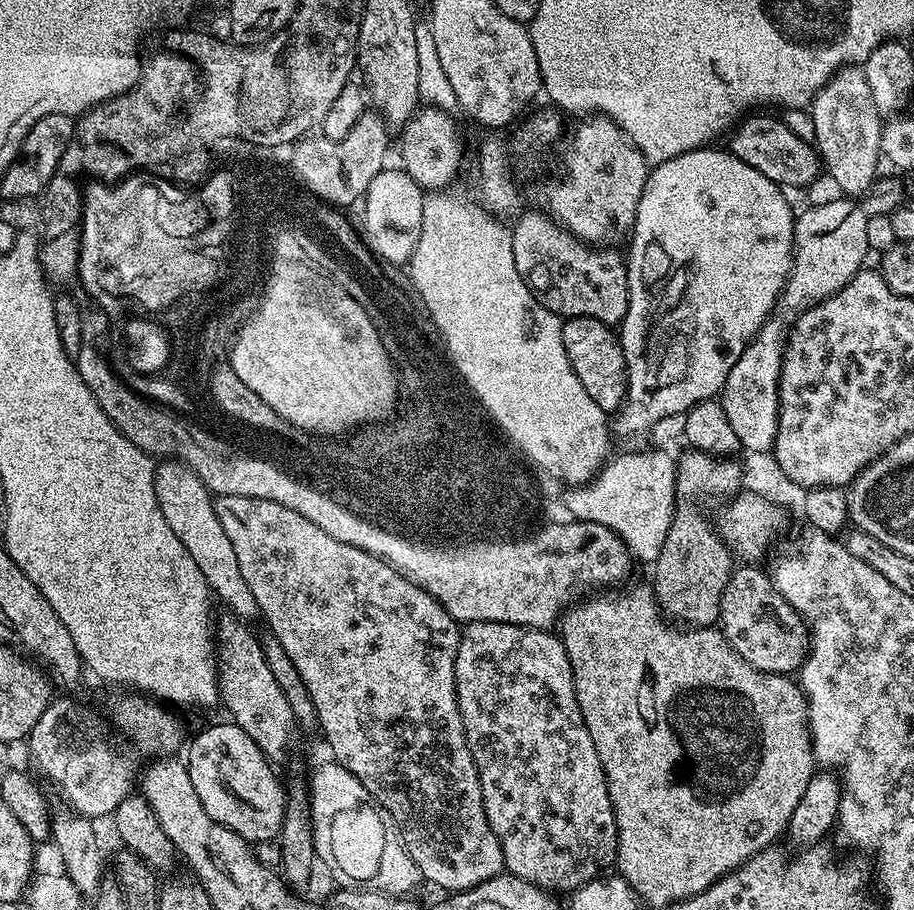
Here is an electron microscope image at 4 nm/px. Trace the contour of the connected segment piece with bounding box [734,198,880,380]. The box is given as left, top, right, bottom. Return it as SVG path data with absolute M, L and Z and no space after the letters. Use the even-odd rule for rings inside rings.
M839 199L816 204L795 217L792 270L788 273L788 280L772 315L764 323L766 330L756 333L742 358L734 362L734 370L758 370L758 380L774 380L774 376L780 376L782 366L778 364L782 362L778 362L778 358L784 358L789 328L795 324L797 316L813 304L829 300L865 267L864 259L870 256L866 240L866 224L870 221L868 212L872 212L872 208L880 208L880 200L872 200L868 208L861 208L859 199Z

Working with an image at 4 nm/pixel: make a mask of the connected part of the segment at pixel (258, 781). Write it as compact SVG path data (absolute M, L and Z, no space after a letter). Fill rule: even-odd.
M225 722L225 724L212 724L205 732L196 736L192 749L186 755L190 782L194 782L194 790L198 790L198 798L202 806L206 806L206 814L214 818L222 826L234 830L243 840L249 842L275 841L280 834L280 827L284 821L284 809L286 807L286 788L280 785L276 772L268 757L262 754L262 750L237 724Z

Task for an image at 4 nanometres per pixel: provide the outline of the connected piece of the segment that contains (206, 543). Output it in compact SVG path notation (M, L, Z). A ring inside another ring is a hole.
M160 462L156 464L156 497L170 530L174 530L194 562L198 562L198 569L202 570L215 597L228 606L231 615L251 621L251 616L255 617L258 612L256 599L246 586L246 578L242 578L242 566L238 566L234 546L230 546L230 538L226 538L226 530L222 530L222 522L218 522L213 493L187 464Z

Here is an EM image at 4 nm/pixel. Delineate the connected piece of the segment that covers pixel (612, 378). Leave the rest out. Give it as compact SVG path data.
M569 316L562 323L562 346L570 358L578 382L586 389L586 394L602 406L606 413L614 410L628 396L628 363L620 345L620 337L609 325L598 322L598 318L589 316Z

